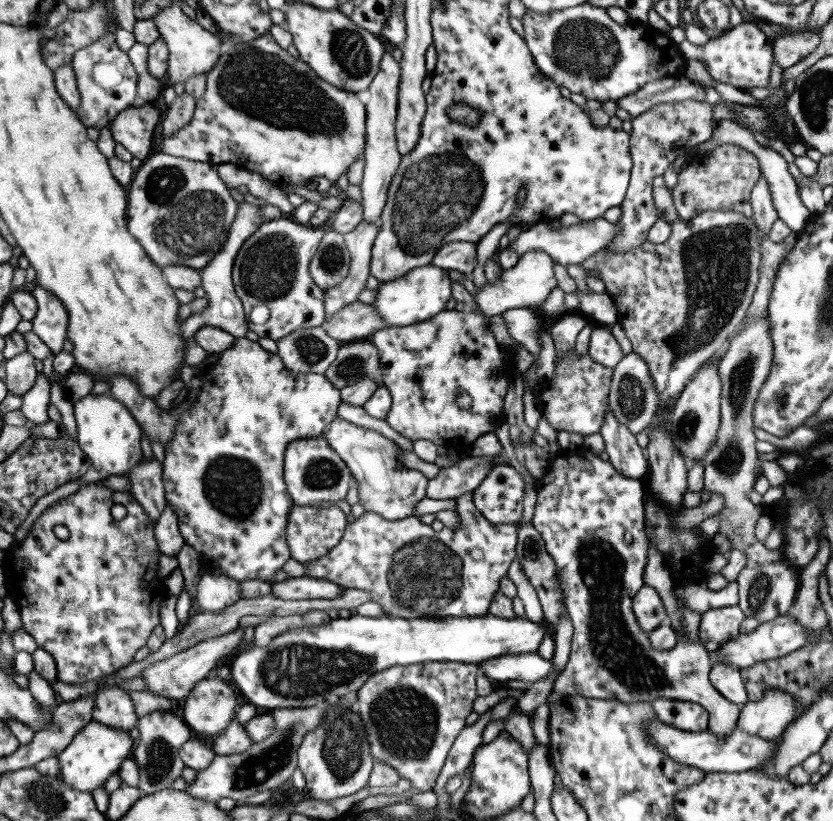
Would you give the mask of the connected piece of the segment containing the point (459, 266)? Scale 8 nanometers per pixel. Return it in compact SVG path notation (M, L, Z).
M454 242L438 248L430 262L431 265L443 270L456 270L470 274L476 263L476 243Z

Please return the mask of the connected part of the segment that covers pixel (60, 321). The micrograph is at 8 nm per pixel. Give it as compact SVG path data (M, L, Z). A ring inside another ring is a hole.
M36 286L32 293L38 300L37 316L31 321L32 332L37 334L57 355L69 338L69 313L63 301L50 290Z

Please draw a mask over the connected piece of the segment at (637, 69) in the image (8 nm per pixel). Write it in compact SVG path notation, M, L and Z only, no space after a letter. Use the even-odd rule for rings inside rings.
M589 3L545 14L527 9L520 21L524 32L523 40L539 72L557 86L563 86L573 94L581 94L586 100L596 100L600 103L617 100L639 90L649 82L670 76L677 77L684 72L685 60L680 55L678 46L666 33L651 28L645 22L617 24L605 13L604 8Z

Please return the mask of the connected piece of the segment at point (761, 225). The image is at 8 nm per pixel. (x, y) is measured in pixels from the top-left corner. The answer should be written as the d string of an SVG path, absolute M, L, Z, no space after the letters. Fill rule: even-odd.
M760 174L758 181L750 192L750 205L752 208L752 219L757 227L761 237L768 234L771 225L778 219L775 209L773 208L767 181Z

